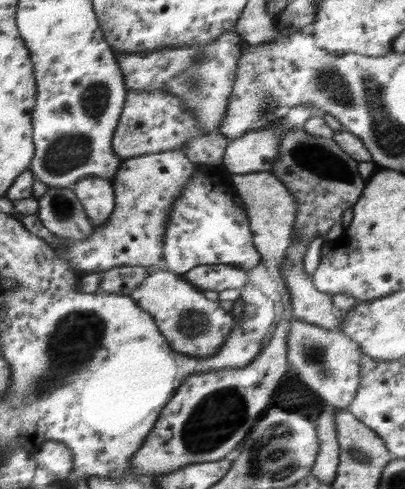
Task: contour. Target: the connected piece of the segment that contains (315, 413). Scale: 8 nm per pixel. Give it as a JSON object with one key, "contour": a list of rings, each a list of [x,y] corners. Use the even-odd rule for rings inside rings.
{"contour":[[[292,368],[290,372],[286,372],[286,380],[278,385],[278,392],[274,392],[274,404],[287,411],[310,416],[310,421],[314,423],[327,409],[321,396],[303,382]]]}

